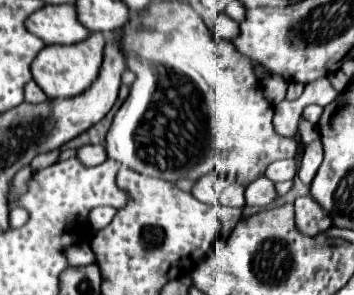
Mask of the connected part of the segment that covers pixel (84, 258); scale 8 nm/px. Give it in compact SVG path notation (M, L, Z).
M80 242L80 244L70 246L70 252L66 252L66 258L70 266L88 266L94 262L94 252L90 250L86 242Z

